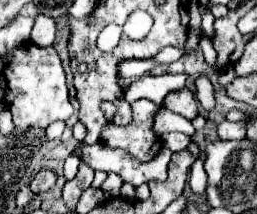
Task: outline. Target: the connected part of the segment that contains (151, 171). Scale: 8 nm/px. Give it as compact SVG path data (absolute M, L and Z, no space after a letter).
M81 143L81 153L85 161L93 169L101 169L105 173L117 173L123 181L131 185L143 185L149 181L165 181L167 165L171 159L171 151L165 147L153 161L139 161L121 149L105 149L101 143L87 145Z

